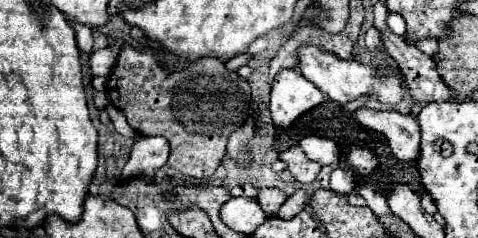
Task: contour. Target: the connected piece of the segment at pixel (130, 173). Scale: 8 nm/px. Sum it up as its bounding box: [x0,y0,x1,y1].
[123,137,169,177]

